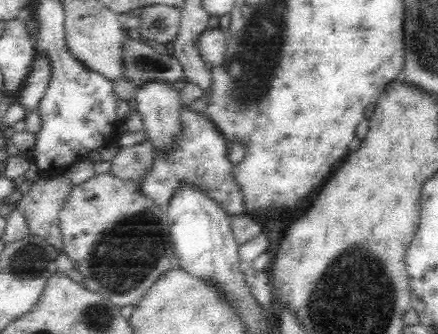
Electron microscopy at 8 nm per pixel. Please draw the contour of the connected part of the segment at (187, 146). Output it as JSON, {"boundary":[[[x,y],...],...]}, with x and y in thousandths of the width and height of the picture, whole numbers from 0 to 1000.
{"boundary":[[[420,323],[411,329],[416,401],[402,413],[388,455],[354,455],[340,512],[313,551],[313,569],[345,593],[361,620],[388,608],[397,569],[416,551],[436,551],[468,575],[475,593],[498,608],[523,647],[553,644],[562,635],[557,590],[546,551],[534,539],[532,491],[516,467],[518,428],[491,371],[463,338]]]}

